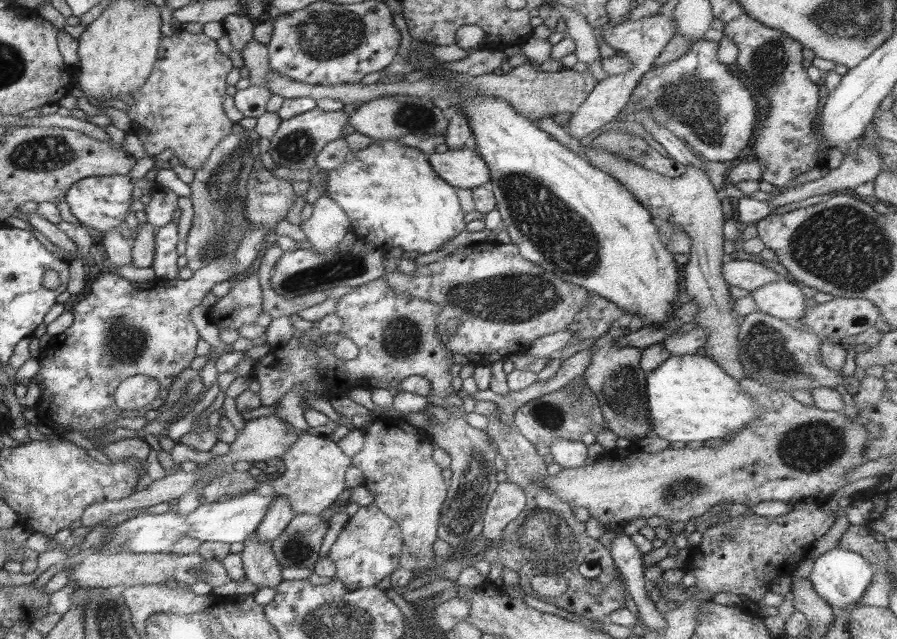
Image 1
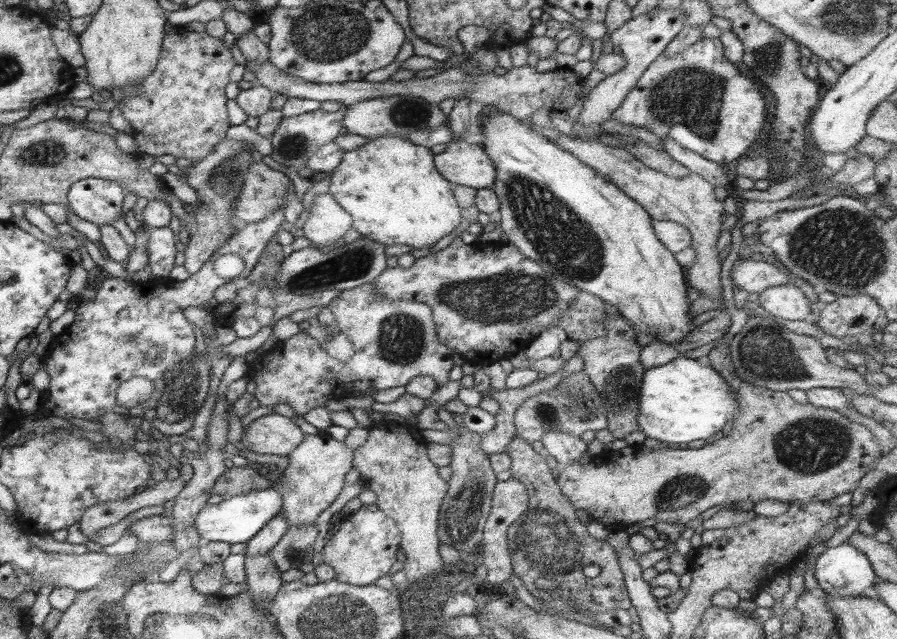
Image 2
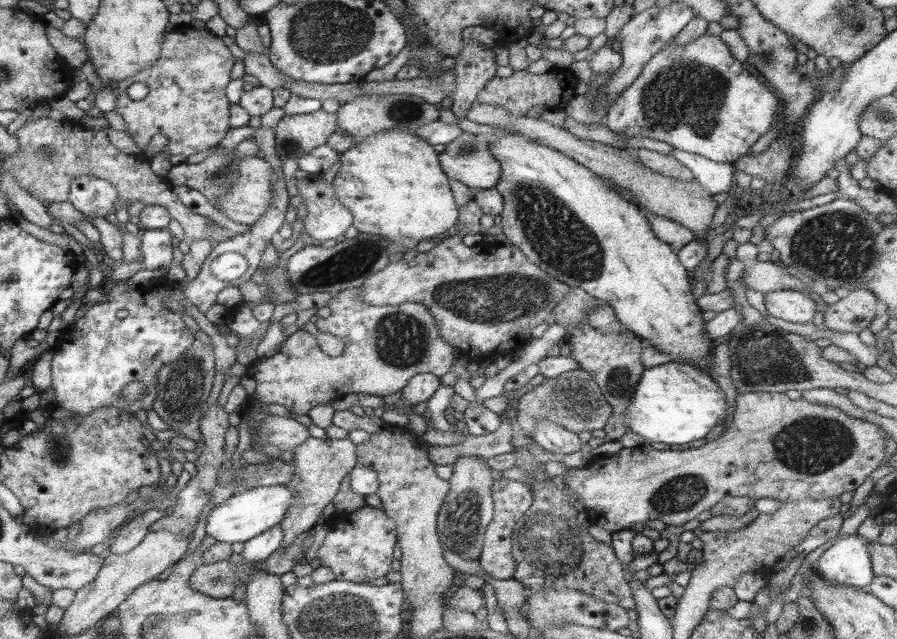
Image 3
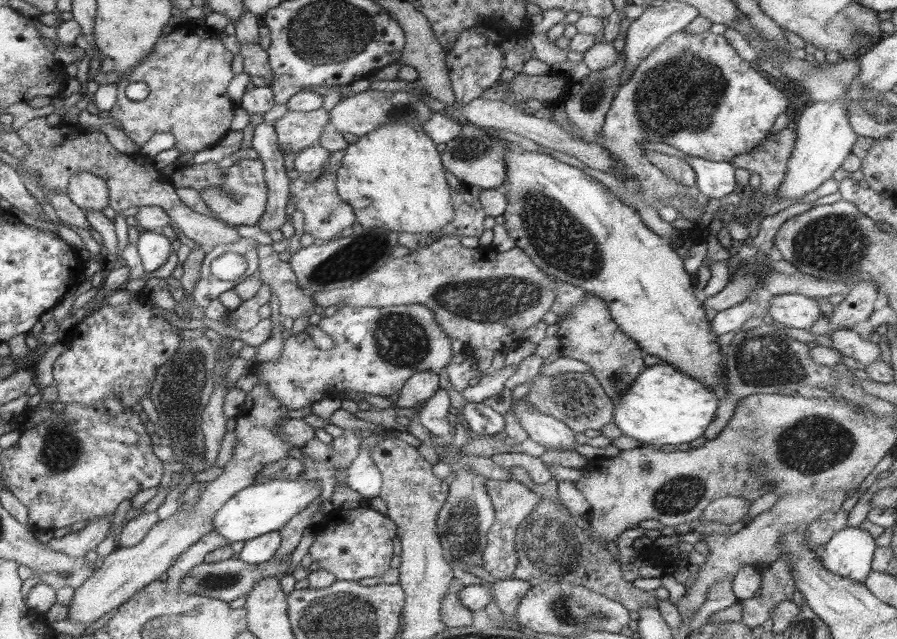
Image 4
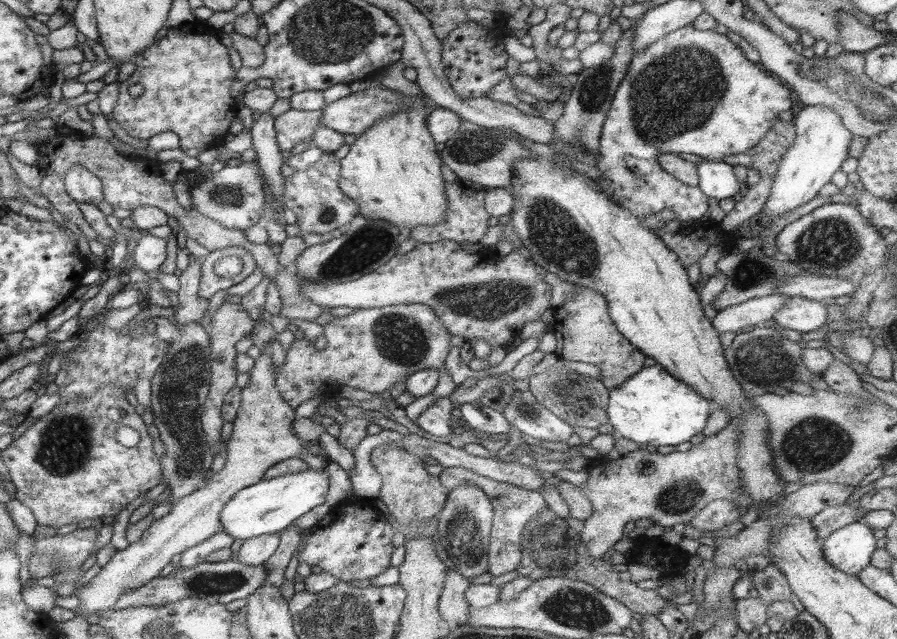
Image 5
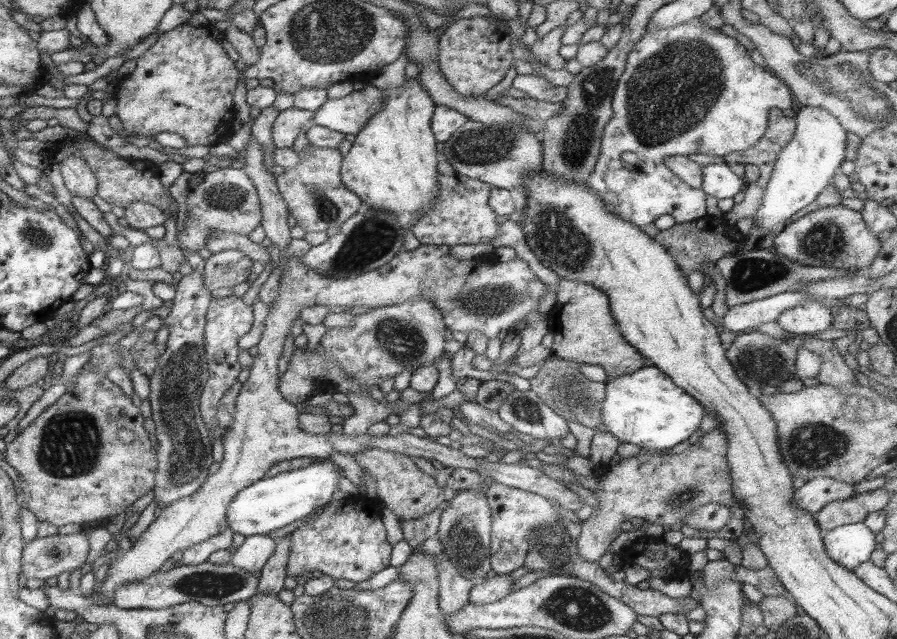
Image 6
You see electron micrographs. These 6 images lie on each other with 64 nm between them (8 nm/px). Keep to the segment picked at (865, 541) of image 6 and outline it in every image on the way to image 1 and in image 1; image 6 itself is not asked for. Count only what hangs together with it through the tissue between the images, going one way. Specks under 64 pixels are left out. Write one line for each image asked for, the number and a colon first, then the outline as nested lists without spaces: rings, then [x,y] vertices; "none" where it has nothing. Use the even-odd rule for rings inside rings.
1: [[[835,546],[833,550],[827,550],[825,554],[821,554],[815,562],[813,562],[813,570],[809,574],[809,580],[815,588],[815,592],[827,602],[831,604],[833,610],[839,610],[847,604],[855,604],[863,598],[867,586],[871,584],[873,580],[873,574],[877,572],[877,568],[865,560],[861,554],[857,552],[851,552],[847,548],[839,548]]]
2: [[[849,542],[823,550],[815,560],[813,576],[819,588],[831,596],[869,594],[877,582],[867,556]]]
3: [[[859,534],[839,536],[821,558],[817,558],[817,570],[829,580],[845,582],[851,586],[867,588],[873,580],[871,570],[871,542]]]
4: [[[843,528],[823,544],[823,556],[819,558],[827,570],[843,578],[865,582],[871,572],[873,552],[877,550],[873,538],[859,528]]]
5: [[[855,522],[831,532],[827,538],[821,540],[823,556],[835,568],[845,574],[859,574],[865,566],[869,566],[875,548],[873,530],[865,522]]]

